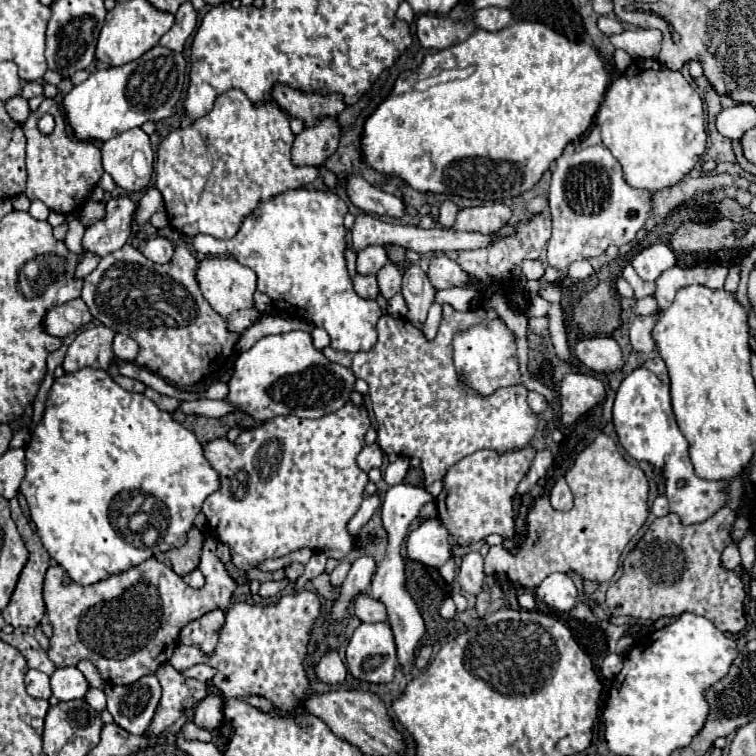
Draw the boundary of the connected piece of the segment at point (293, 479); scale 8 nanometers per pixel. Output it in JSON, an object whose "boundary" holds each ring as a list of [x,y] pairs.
{"boundary":[[[347,401],[339,411],[327,413],[327,415],[323,415],[321,419],[301,419],[301,417],[297,417],[297,415],[273,417],[273,419],[265,421],[261,427],[243,431],[243,433],[237,437],[237,441],[235,441],[233,445],[231,445],[231,441],[229,441],[227,437],[221,437],[221,439],[209,441],[209,443],[203,447],[205,457],[209,459],[209,463],[221,473],[221,487],[219,487],[219,491],[215,491],[213,495],[207,497],[207,501],[203,503],[203,513],[205,513],[205,517],[207,517],[209,527],[217,533],[217,539],[219,539],[221,543],[229,545],[235,567],[247,571],[247,569],[251,569],[253,565],[261,563],[263,559],[285,557],[285,555],[289,555],[289,553],[293,553],[293,551],[297,551],[297,549],[303,549],[303,547],[307,547],[307,549],[311,549],[311,551],[323,551],[327,557],[337,559],[337,561],[343,559],[343,557],[351,551],[351,547],[353,547],[353,535],[349,533],[347,523],[349,523],[351,517],[357,513],[357,509],[359,509],[359,505],[361,505],[361,501],[363,501],[365,485],[369,483],[367,473],[365,473],[363,469],[359,469],[359,465],[357,465],[357,455],[359,455],[359,451],[361,451],[363,445],[365,445],[363,437],[365,437],[365,431],[369,429],[369,425],[371,425],[371,421],[369,421],[369,413],[367,413],[365,403],[355,405],[353,401]]]}

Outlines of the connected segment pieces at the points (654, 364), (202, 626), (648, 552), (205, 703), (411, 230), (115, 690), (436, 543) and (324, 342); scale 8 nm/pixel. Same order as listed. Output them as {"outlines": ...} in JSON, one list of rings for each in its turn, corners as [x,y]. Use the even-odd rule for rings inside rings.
{"outlines":[[[[651,357],[651,359],[641,361],[641,367],[645,367],[645,369],[649,369],[649,371],[653,371],[653,373],[663,381],[663,383],[669,383],[667,367],[665,367],[665,363],[663,363],[659,357]]],[[[215,609],[195,621],[191,621],[189,625],[183,627],[181,633],[199,633],[199,647],[205,653],[211,653],[217,645],[217,633],[225,623],[225,613],[221,609]]],[[[727,507],[717,511],[705,523],[689,525],[689,527],[681,525],[681,521],[675,515],[655,519],[649,525],[647,533],[639,539],[637,547],[627,555],[621,579],[615,581],[607,591],[607,605],[609,605],[611,615],[613,617],[631,615],[639,619],[661,619],[661,617],[677,617],[683,611],[691,611],[693,615],[703,615],[705,619],[711,619],[711,623],[715,623],[715,627],[723,633],[743,631],[747,625],[745,611],[743,611],[747,589],[737,571],[725,569],[721,565],[721,553],[731,543],[731,531],[733,531],[735,519],[737,519],[735,511]]],[[[207,695],[195,707],[195,723],[209,731],[223,725],[223,701],[217,695]]],[[[359,213],[355,217],[355,225],[351,229],[353,237],[353,247],[355,251],[361,251],[369,245],[401,245],[405,249],[413,249],[417,253],[451,253],[459,249],[483,249],[489,247],[491,243],[497,243],[499,239],[505,237],[505,233],[491,233],[483,235],[477,231],[455,231],[455,229],[445,229],[445,227],[435,227],[435,229],[421,229],[421,227],[409,227],[409,225],[395,225],[395,223],[385,223],[377,219],[375,215],[369,213]]],[[[151,673],[125,687],[107,685],[103,691],[107,693],[107,711],[115,723],[131,735],[145,733],[161,697],[157,677]]],[[[439,519],[421,523],[407,537],[407,557],[427,567],[439,569],[451,559],[451,547],[447,541],[449,533]]],[[[315,327],[313,331],[311,331],[311,339],[313,339],[313,347],[315,349],[325,349],[327,345],[329,345],[329,335],[327,335],[327,331],[325,329],[319,329],[319,327]]]]}

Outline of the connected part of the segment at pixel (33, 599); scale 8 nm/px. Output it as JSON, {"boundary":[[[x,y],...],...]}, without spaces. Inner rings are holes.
{"boundary":[[[11,499],[11,517],[13,517],[15,525],[17,525],[17,529],[19,529],[19,535],[23,537],[23,543],[25,543],[27,551],[29,551],[29,563],[25,565],[23,573],[19,575],[17,587],[15,587],[15,591],[13,591],[13,597],[11,597],[9,605],[7,605],[5,611],[3,611],[3,619],[5,619],[5,623],[11,625],[13,629],[19,629],[19,627],[29,627],[29,629],[33,629],[33,627],[37,627],[37,625],[41,623],[41,619],[43,619],[43,615],[45,615],[43,581],[45,581],[45,573],[47,573],[47,569],[49,569],[51,557],[49,557],[47,549],[43,547],[41,539],[37,537],[37,533],[29,527],[25,515],[21,513],[21,507],[19,507],[17,499]]]}

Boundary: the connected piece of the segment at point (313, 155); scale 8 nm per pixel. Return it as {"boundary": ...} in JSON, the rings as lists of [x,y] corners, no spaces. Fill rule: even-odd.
{"boundary":[[[319,119],[315,127],[305,127],[293,143],[295,165],[323,165],[339,145],[339,119]]]}

